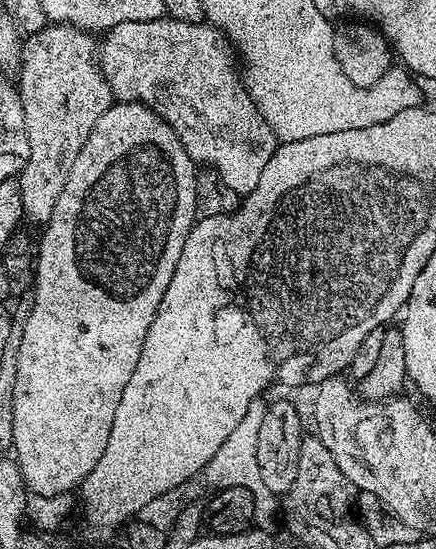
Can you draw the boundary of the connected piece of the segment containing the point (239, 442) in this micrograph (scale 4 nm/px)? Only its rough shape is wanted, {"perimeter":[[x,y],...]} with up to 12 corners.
{"perimeter":[[266,399],[254,400],[221,450],[185,485],[203,497],[249,490],[254,523],[272,527],[280,497],[261,478],[257,434]]}

